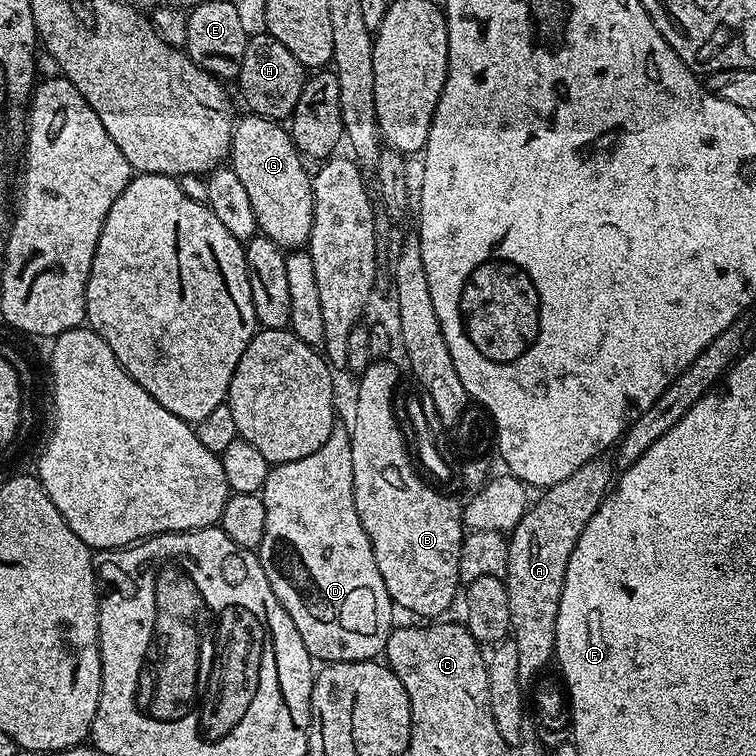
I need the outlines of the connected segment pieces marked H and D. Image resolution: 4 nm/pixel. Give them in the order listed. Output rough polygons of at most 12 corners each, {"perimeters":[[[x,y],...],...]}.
{"perimeters":[[[249,35],[238,77],[247,111],[284,122],[306,69],[278,38]],[[347,427],[269,467],[260,565],[320,662],[375,660],[394,605]]]}

